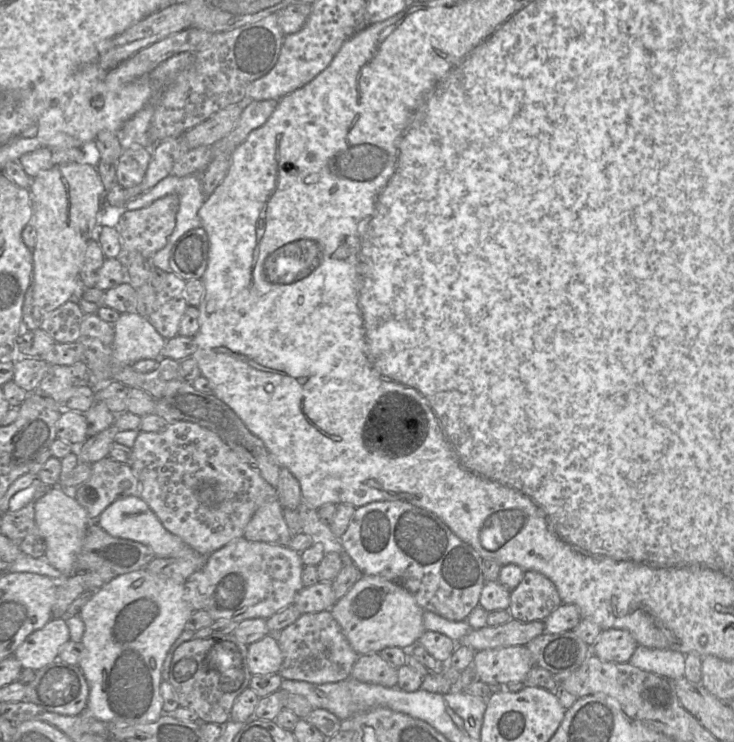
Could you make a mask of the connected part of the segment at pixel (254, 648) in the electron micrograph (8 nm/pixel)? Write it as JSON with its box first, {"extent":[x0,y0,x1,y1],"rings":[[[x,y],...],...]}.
{"extent":[248,634,283,675],"rings":[[[268,634],[248,645],[248,666],[252,675],[270,675],[279,672],[283,653],[276,635]]]}

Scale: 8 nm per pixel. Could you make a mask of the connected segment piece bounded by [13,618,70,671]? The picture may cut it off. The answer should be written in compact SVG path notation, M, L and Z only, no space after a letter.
M52 618L43 628L30 634L13 656L22 668L37 671L56 661L62 647L69 640L70 632L65 620Z

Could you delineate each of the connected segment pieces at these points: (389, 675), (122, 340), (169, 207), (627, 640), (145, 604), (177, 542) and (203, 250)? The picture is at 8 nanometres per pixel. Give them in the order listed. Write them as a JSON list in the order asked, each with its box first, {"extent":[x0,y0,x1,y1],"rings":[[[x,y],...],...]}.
[{"extent":[351,653,398,687],"rings":[[[369,653],[358,656],[351,677],[365,683],[397,687],[398,668],[382,659],[379,653]]]},{"extent":[89,312,166,387],"rings":[[[137,312],[121,313],[114,323],[112,367],[89,372],[92,387],[112,382],[113,375],[126,366],[132,366],[142,359],[158,360],[166,339],[152,326],[147,318]]]},{"extent":[116,194,178,259],"rings":[[[169,194],[155,200],[146,207],[130,211],[126,210],[120,216],[116,225],[123,253],[137,251],[143,257],[151,259],[157,251],[167,244],[168,238],[175,227],[178,209],[178,196],[175,194]]]},{"extent":[592,628,638,663],"rings":[[[610,628],[602,630],[592,646],[592,654],[602,661],[626,663],[637,646],[638,643],[629,631]]]},{"extent":[78,568,194,725],"rings":[[[146,568],[119,575],[94,592],[80,611],[85,631],[80,641],[84,646],[83,658],[78,666],[89,687],[84,713],[99,721],[116,725],[157,721],[164,713],[160,691],[164,660],[173,643],[185,630],[185,625],[194,611],[184,600],[184,584],[151,573]]]},{"extent":[95,496,193,558],"rings":[[[128,496],[108,506],[95,521],[104,531],[116,538],[129,539],[149,546],[157,558],[191,555],[193,549],[178,536],[169,532],[149,505],[139,496]]]},{"extent":[169,226,209,281],"rings":[[[201,226],[182,235],[173,245],[169,265],[170,272],[184,281],[201,279],[208,264],[209,239]]]}]

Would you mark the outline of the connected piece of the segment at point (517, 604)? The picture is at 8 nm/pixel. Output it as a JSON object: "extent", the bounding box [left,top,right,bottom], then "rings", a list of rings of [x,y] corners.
{"extent":[509,570,561,621],"rings":[[[528,570],[519,585],[511,590],[509,612],[519,621],[544,621],[561,603],[555,584],[544,574]]]}

